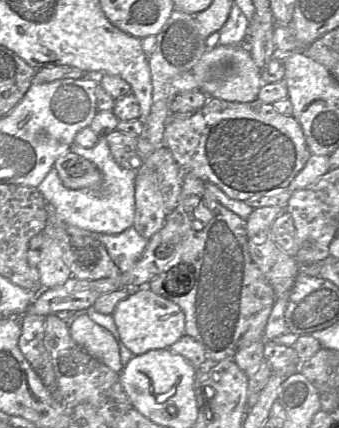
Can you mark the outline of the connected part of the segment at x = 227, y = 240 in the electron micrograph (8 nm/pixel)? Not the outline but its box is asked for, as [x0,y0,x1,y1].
[26,172,275,363]

